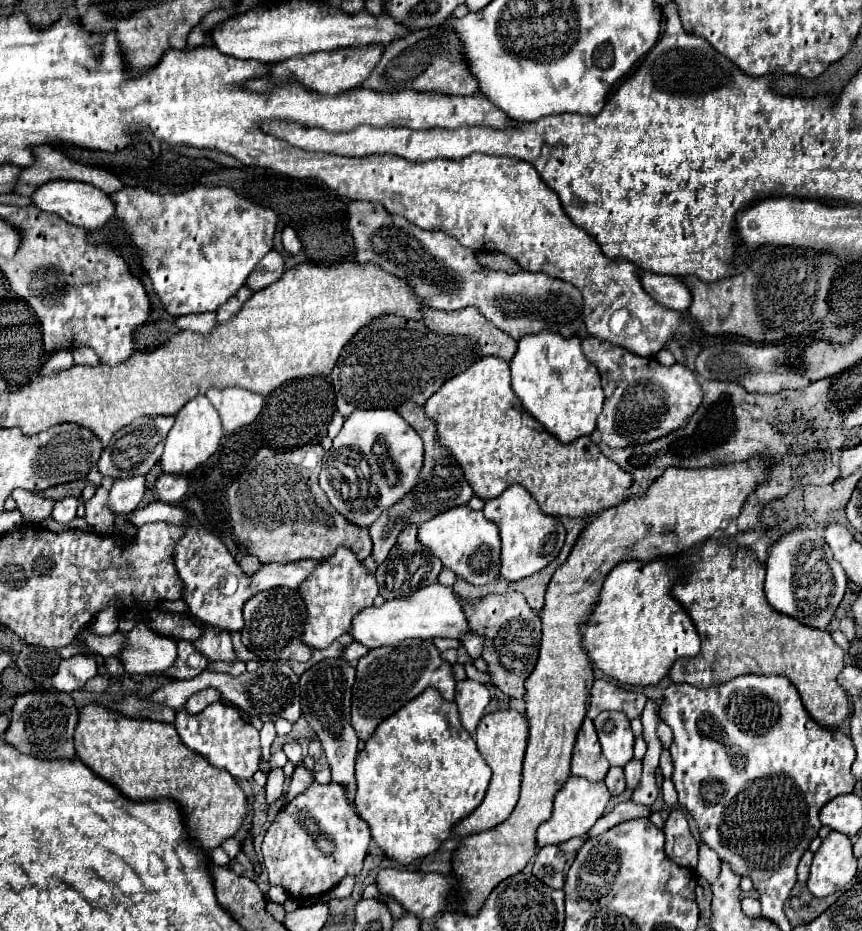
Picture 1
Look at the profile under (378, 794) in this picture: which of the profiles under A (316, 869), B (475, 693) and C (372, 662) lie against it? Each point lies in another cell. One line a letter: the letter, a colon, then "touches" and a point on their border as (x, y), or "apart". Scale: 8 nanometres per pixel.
A: touches (364, 820)
B: touches (460, 720)
C: touches (406, 703)

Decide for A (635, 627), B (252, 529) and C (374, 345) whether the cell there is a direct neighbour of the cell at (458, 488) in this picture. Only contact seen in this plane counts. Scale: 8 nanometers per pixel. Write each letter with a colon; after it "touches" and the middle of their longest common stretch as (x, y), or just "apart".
A: apart
B: touches (370, 540)
C: touches (411, 401)

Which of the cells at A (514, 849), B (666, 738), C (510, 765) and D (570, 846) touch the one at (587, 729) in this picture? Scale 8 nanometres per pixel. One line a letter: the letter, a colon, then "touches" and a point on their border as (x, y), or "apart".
A: touches (574, 745)
B: apart
C: apart
D: apart

